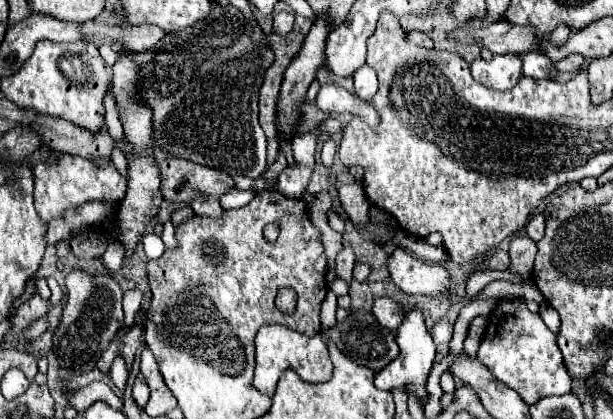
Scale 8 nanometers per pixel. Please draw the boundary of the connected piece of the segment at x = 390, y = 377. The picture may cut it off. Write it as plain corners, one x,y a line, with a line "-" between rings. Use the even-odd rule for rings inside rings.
414,308
410,312
406,312
404,316
404,322
402,326
398,328
396,332
396,342
398,342
398,348
400,348
400,354
396,360
392,360
386,368
382,368
378,374
376,374
376,388
380,390
392,390
392,388
402,388
406,390
406,384
412,384
414,386
414,392
418,394
418,398
426,398
426,390
424,390
424,384
426,384
426,378
430,374
430,368
434,364
434,356
436,356
436,346
434,346
434,340
430,338
430,332
426,330
426,324
424,324
424,314

